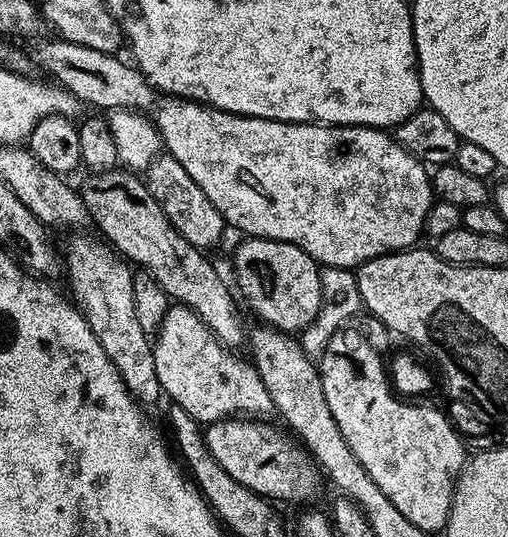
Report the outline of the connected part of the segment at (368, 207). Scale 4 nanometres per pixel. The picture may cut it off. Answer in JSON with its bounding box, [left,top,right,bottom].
[31,38,435,270]

